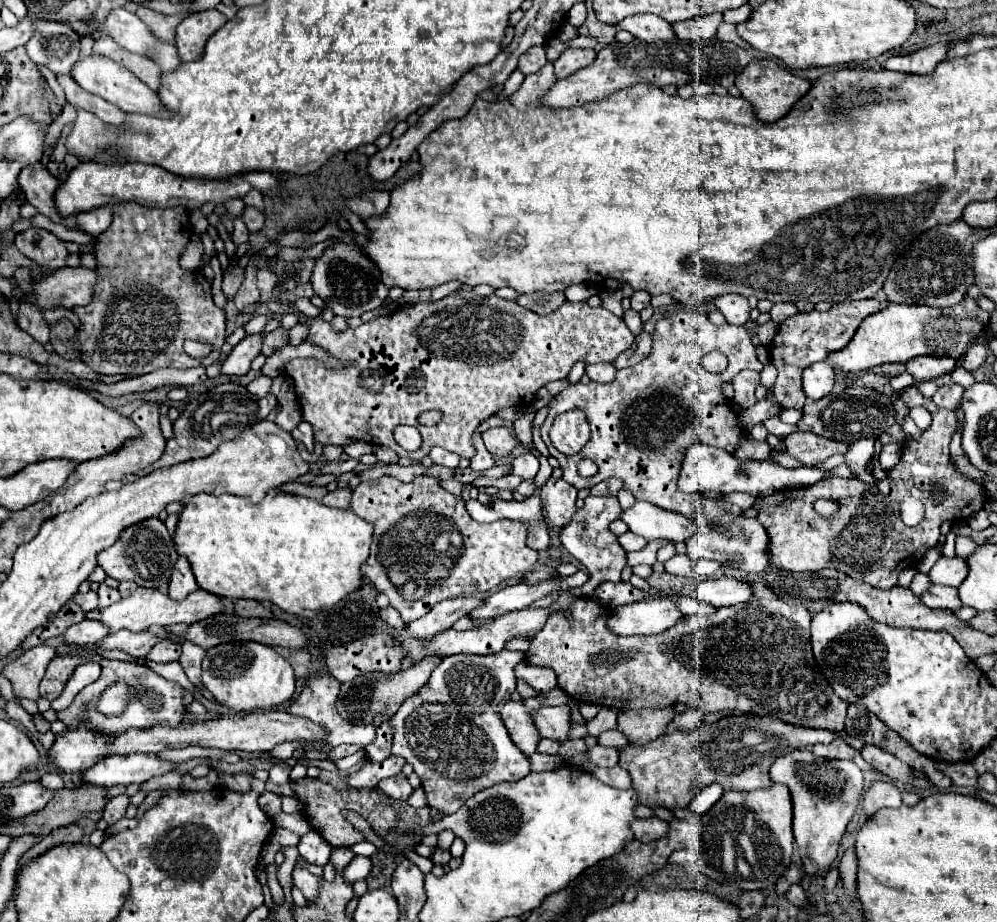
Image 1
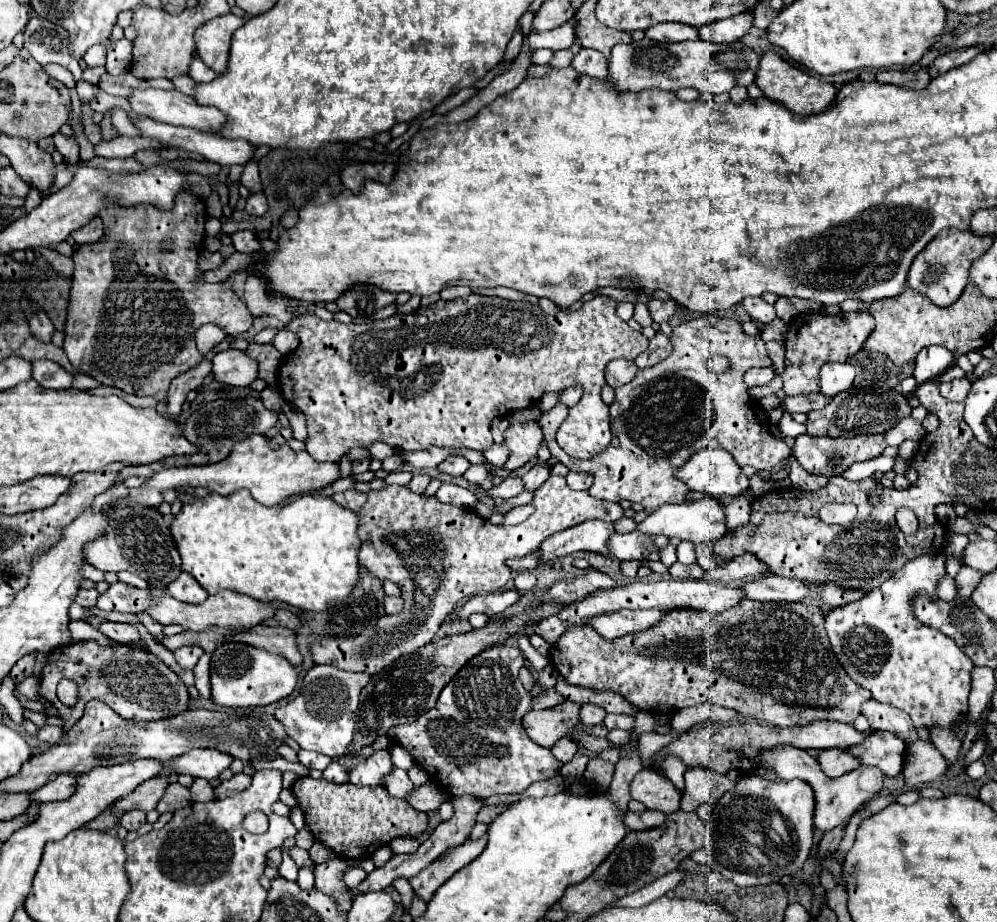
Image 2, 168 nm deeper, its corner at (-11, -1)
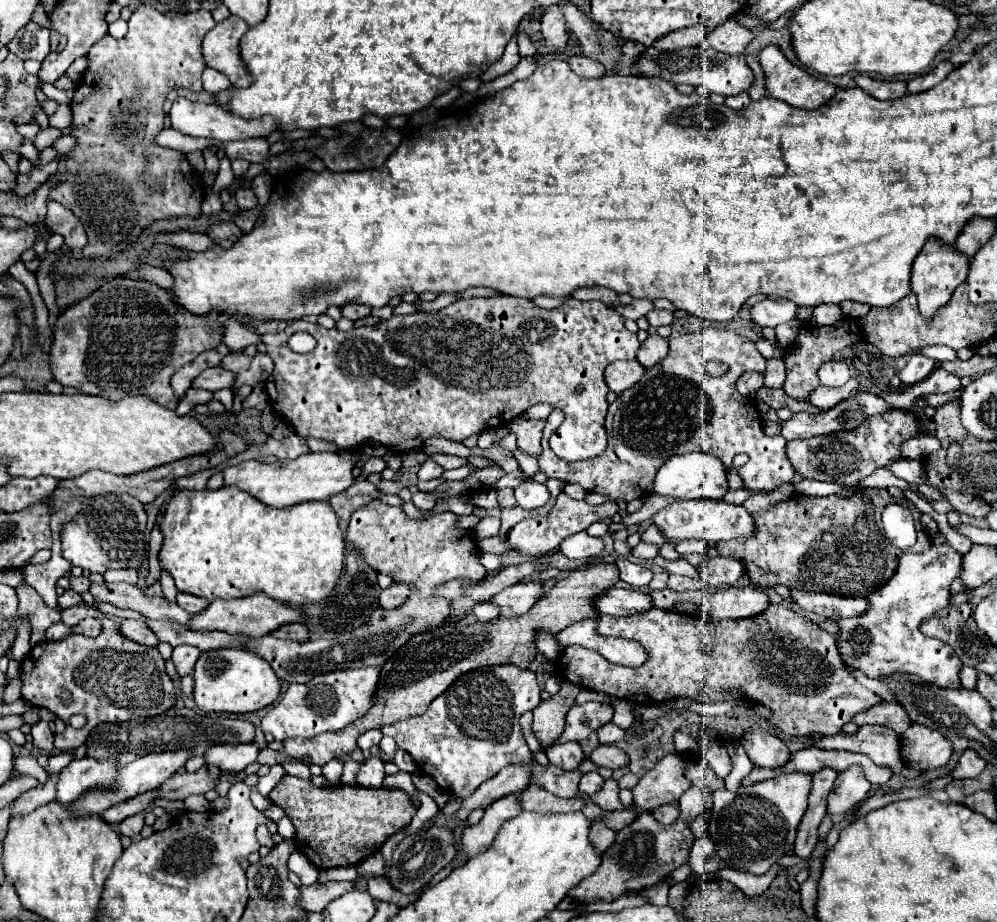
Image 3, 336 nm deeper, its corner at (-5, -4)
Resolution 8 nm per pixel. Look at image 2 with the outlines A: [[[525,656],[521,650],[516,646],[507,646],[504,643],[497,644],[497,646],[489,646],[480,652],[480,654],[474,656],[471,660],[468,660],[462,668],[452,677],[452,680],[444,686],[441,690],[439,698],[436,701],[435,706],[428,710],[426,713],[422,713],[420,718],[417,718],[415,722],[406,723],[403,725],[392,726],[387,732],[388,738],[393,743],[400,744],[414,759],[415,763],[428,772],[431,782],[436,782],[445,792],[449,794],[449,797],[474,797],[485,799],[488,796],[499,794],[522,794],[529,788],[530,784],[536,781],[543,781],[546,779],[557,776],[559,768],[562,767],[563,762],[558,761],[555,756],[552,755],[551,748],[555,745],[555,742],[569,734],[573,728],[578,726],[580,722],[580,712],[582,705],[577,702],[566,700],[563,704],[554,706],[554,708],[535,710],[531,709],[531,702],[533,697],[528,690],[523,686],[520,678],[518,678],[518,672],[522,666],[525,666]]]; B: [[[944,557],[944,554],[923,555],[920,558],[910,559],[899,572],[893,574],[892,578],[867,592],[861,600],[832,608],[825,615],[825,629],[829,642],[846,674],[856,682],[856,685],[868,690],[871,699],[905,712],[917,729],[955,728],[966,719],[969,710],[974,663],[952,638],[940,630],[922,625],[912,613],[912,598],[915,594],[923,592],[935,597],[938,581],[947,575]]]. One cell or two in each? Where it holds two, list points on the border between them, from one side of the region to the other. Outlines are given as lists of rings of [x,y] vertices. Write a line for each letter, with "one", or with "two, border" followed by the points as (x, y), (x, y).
A: two, border (530, 708), (521, 718), (521, 725), (535, 743), (550, 749)
B: one

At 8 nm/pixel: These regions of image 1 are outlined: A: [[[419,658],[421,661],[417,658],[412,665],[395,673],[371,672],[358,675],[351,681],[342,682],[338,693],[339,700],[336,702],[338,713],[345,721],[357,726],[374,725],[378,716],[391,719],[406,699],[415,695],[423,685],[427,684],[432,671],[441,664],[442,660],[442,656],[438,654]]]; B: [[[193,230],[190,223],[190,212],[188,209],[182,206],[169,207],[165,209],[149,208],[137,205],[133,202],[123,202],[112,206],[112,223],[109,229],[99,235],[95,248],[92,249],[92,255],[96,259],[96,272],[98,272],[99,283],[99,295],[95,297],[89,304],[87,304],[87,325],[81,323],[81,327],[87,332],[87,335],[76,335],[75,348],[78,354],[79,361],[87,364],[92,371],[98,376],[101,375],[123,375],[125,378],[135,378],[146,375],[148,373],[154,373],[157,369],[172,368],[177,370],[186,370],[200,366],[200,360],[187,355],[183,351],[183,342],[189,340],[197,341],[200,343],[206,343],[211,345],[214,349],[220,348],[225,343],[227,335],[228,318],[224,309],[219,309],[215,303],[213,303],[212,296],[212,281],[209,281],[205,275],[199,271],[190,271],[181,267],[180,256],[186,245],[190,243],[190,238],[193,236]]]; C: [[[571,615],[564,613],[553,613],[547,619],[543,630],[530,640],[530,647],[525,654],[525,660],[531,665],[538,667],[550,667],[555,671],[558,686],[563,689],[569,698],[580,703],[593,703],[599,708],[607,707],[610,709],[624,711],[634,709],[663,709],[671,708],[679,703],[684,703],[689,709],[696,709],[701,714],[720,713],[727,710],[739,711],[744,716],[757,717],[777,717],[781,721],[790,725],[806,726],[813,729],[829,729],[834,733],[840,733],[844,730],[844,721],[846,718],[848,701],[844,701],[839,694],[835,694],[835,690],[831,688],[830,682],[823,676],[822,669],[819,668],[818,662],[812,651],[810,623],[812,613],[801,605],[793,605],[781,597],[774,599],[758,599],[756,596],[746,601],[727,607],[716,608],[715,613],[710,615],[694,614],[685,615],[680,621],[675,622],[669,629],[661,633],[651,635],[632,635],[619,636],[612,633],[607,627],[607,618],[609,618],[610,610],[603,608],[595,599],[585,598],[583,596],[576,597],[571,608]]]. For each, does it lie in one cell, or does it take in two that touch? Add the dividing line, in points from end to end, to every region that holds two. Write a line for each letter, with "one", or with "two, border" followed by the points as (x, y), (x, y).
A: one
B: one
C: one

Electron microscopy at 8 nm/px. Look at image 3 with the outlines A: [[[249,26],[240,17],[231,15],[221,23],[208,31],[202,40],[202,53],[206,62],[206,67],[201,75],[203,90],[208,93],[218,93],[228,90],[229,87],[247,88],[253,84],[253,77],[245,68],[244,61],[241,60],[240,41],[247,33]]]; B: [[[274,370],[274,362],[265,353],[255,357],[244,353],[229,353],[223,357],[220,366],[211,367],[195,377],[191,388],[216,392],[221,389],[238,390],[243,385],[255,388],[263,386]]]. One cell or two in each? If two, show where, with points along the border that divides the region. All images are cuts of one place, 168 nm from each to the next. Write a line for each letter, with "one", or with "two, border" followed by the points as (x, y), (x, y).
A: two, border (206, 66), (219, 70), (232, 85)
B: two, border (220, 366), (226, 368), (234, 375), (234, 382), (231, 388)

